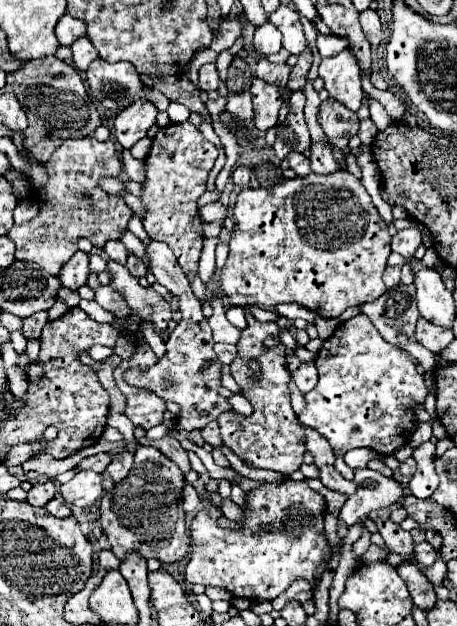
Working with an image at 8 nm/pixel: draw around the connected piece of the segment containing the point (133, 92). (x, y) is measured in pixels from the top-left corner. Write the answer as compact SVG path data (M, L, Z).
M96 58L88 66L86 82L94 98L100 100L104 108L114 112L130 106L144 88L136 68L130 62L110 64L102 58Z

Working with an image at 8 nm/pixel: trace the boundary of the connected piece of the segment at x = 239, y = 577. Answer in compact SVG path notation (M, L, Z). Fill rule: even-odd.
M288 480L284 484L262 484L246 496L250 506L244 508L242 530L220 528L216 520L222 512L216 506L202 510L192 520L192 552L184 572L186 580L190 584L218 586L248 600L272 600L298 578L314 582L316 568L330 556L324 536L322 510L326 504L322 494L314 492L306 480Z

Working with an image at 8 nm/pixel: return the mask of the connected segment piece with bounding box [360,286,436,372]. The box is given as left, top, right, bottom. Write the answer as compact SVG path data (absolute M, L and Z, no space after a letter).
M394 286L390 290L386 290L378 300L374 302L368 302L368 304L362 304L360 306L360 312L366 314L372 324L378 328L378 332L382 334L382 338L386 338L392 346L408 352L414 360L418 360L418 364L422 364L422 368L426 372L432 372L434 366L436 366L436 356L422 348L416 338L414 338L414 330L416 330L416 320L420 318L418 314L418 308L414 304L414 286Z

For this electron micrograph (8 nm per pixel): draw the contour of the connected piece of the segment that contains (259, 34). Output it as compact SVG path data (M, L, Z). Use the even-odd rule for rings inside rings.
M266 22L262 28L256 28L256 34L254 34L254 50L256 50L256 54L262 56L262 58L268 56L268 54L276 54L282 48L280 38L282 38L280 30L270 22Z

